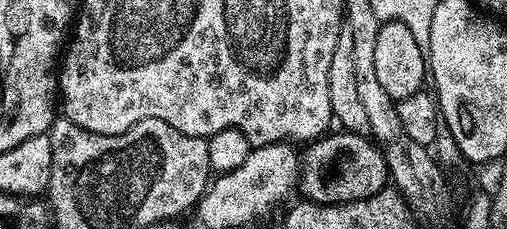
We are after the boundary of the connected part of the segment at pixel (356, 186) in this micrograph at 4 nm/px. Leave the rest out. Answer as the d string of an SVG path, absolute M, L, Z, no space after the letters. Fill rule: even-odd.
M328 132L302 150L298 192L303 192L306 200L317 205L344 205L350 201L369 199L388 188L387 164L374 140L361 133L335 132Z

